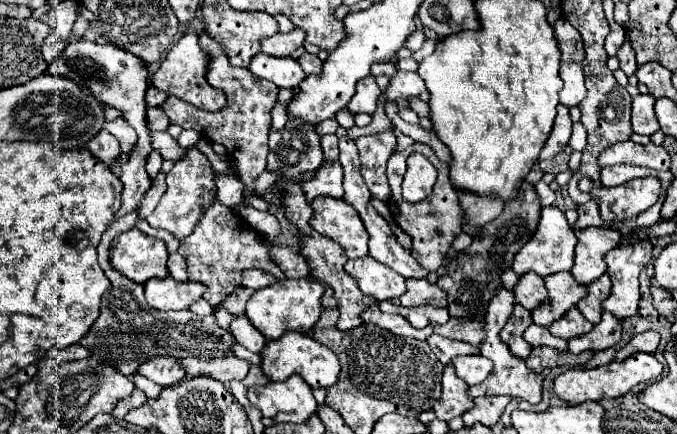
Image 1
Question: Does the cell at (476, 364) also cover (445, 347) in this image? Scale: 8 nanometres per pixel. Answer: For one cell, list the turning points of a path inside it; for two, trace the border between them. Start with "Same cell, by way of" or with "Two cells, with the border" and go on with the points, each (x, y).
Two cells, with the border (451, 364), (451, 362), (456, 357), (480, 354)

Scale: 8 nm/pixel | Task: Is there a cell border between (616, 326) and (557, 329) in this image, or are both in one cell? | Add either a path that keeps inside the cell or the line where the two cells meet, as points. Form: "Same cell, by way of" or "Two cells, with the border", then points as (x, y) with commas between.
Two cells, with the border (568, 340), (572, 340), (574, 337), (584, 336), (586, 333), (589, 333), (594, 328), (594, 325)

